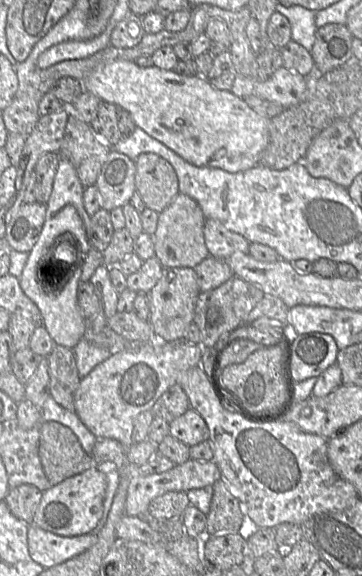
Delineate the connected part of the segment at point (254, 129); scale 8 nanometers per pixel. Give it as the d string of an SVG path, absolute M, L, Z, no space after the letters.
M112 60L99 64L83 81L86 91L102 102L126 110L141 128L182 159L196 167L209 167L236 173L255 167L269 140L269 119L257 114L243 99L230 91L214 88L202 76L182 76L156 66L140 67L136 61Z

